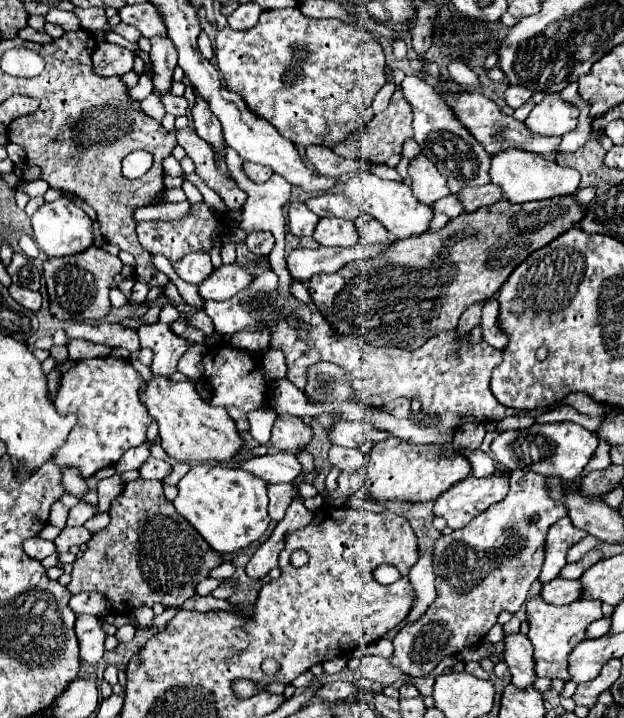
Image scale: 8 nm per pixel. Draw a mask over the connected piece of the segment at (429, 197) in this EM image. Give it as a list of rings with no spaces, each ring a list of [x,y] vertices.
[[[418,154],[410,160],[408,176],[412,178],[412,192],[422,204],[432,204],[434,200],[450,194],[444,176],[440,176],[438,168],[424,154]]]

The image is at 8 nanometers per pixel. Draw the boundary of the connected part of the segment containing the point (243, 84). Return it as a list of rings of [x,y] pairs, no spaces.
[[[298,8],[266,10],[260,14],[258,24],[246,32],[236,32],[228,26],[218,30],[216,66],[226,86],[238,92],[252,112],[266,118],[284,138],[300,146],[322,144],[332,148],[346,140],[356,130],[356,118],[370,108],[376,92],[386,84],[384,50],[370,32],[336,18],[306,18]]]

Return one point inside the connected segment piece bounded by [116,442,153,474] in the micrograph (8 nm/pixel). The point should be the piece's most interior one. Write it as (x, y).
(134, 458)

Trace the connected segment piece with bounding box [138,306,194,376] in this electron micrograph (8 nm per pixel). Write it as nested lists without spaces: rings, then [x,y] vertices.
[[[164,306],[160,312],[158,324],[152,326],[140,326],[140,346],[154,350],[154,362],[150,368],[156,374],[172,376],[176,372],[178,360],[184,356],[184,352],[194,346],[194,342],[176,336],[170,330],[170,324],[179,317],[189,318],[187,313],[180,312],[174,306]]]

